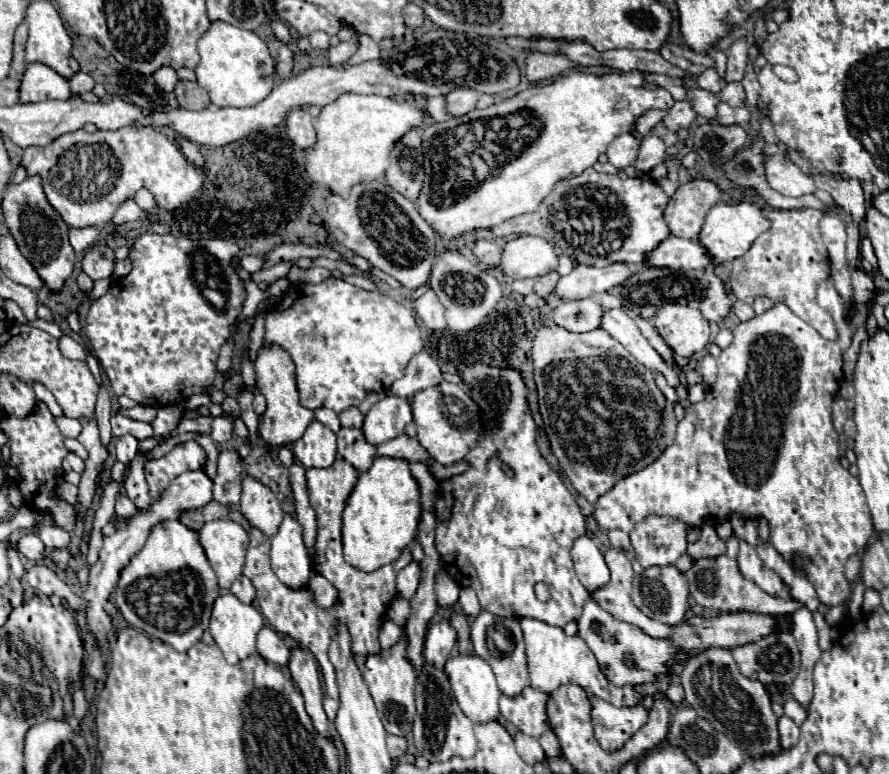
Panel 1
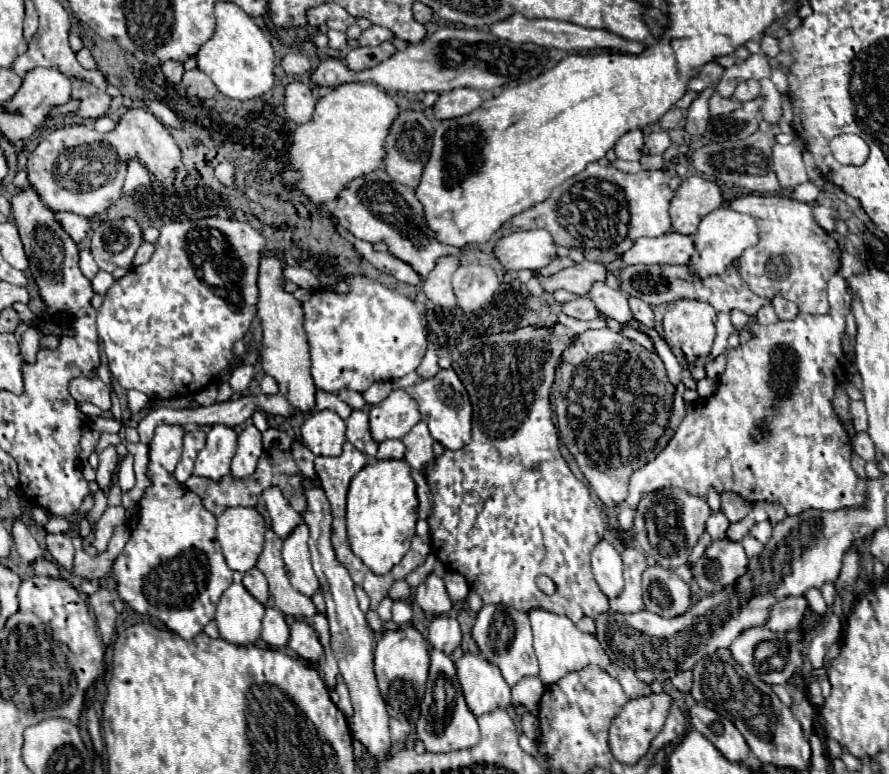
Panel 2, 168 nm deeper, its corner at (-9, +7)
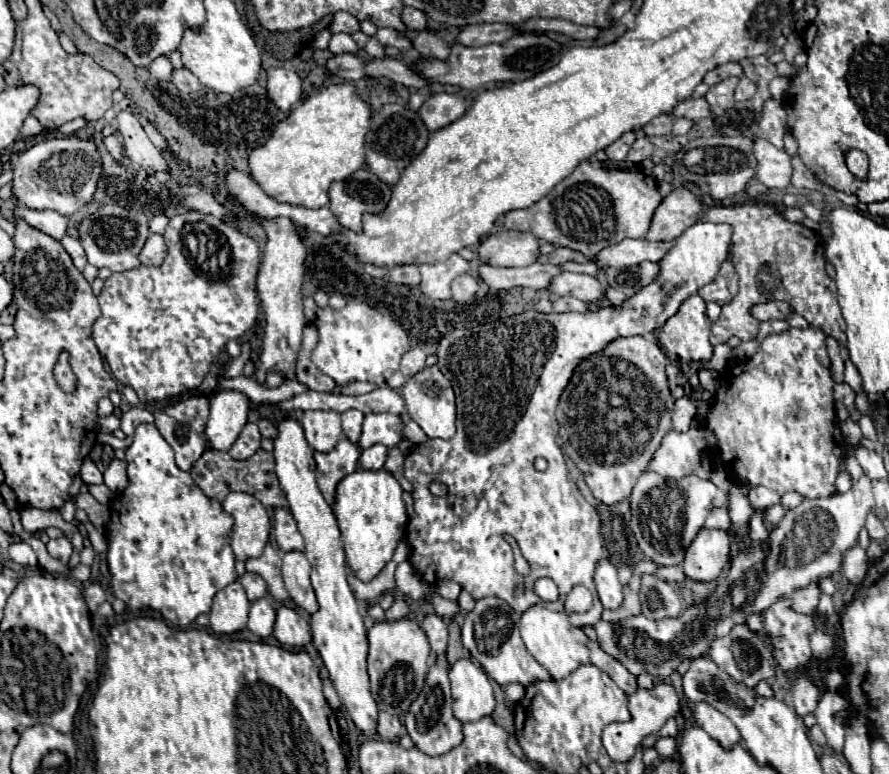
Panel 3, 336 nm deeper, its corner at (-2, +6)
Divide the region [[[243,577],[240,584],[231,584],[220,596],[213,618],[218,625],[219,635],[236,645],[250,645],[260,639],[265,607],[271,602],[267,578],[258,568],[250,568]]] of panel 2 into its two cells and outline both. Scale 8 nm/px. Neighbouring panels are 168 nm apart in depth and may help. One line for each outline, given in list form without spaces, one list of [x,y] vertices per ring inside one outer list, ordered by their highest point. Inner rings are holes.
[[[250,568],[243,574],[242,584],[264,607],[270,604],[269,584],[266,576],[258,568]]]
[[[233,583],[220,596],[215,618],[220,636],[236,645],[250,645],[260,639],[265,607],[242,583]]]

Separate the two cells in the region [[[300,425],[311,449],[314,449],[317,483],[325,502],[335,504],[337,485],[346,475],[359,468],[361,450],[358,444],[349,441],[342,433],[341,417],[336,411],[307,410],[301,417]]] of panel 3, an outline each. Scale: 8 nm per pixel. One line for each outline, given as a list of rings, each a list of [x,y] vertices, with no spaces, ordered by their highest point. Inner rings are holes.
[[[307,410],[301,417],[300,425],[307,444],[314,452],[329,453],[344,437],[341,417],[336,411]]]
[[[344,436],[329,453],[314,452],[317,483],[325,502],[335,504],[337,485],[359,468],[361,450]]]

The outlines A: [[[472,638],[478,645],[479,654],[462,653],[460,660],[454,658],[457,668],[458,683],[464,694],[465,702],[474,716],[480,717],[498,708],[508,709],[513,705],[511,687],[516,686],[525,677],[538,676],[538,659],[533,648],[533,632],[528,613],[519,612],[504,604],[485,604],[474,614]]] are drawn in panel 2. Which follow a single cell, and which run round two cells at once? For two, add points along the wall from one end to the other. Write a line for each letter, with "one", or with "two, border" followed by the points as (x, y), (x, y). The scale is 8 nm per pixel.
A: two, border (479, 653), (499, 670), (503, 679), (511, 686)

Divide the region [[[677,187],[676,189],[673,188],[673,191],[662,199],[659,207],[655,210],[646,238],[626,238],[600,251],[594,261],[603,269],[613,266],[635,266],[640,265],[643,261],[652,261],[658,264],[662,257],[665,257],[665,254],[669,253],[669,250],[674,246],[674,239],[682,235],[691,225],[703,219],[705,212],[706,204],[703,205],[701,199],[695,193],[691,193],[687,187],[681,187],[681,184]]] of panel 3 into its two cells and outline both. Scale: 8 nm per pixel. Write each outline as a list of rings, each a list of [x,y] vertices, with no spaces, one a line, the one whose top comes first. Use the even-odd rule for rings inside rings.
[[[681,184],[673,188],[653,214],[653,219],[647,232],[649,241],[672,241],[682,235],[691,225],[703,219],[706,204]]]
[[[626,238],[600,251],[594,261],[601,268],[640,265],[643,261],[659,263],[674,246],[672,241],[649,241],[647,238]]]

